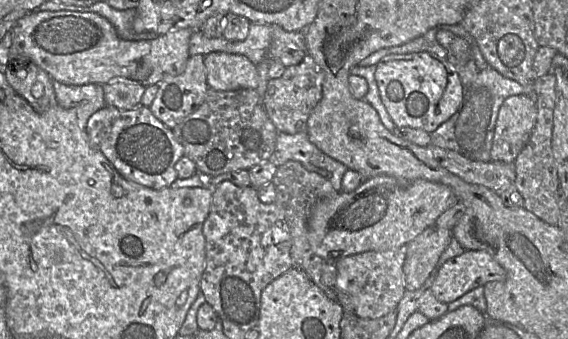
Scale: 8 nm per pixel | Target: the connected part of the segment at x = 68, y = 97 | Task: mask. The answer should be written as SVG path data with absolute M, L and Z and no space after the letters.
M52 81L58 105L76 110L78 125L86 130L89 118L105 106L103 85L66 85Z

